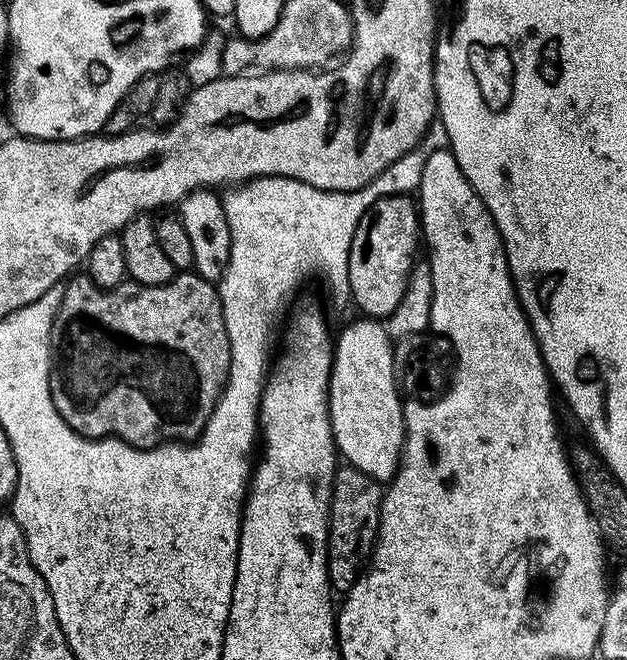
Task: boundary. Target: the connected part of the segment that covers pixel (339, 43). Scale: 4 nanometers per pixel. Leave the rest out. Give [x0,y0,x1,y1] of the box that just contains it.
[220,2,354,78]

